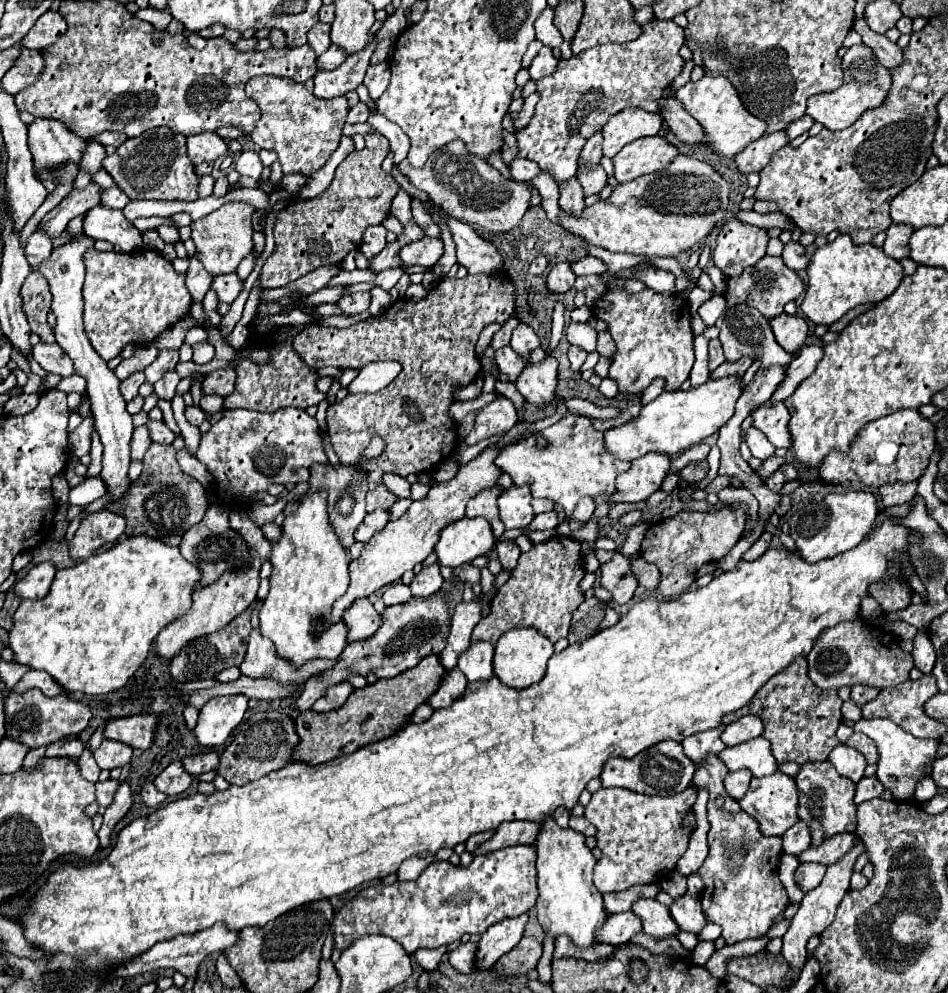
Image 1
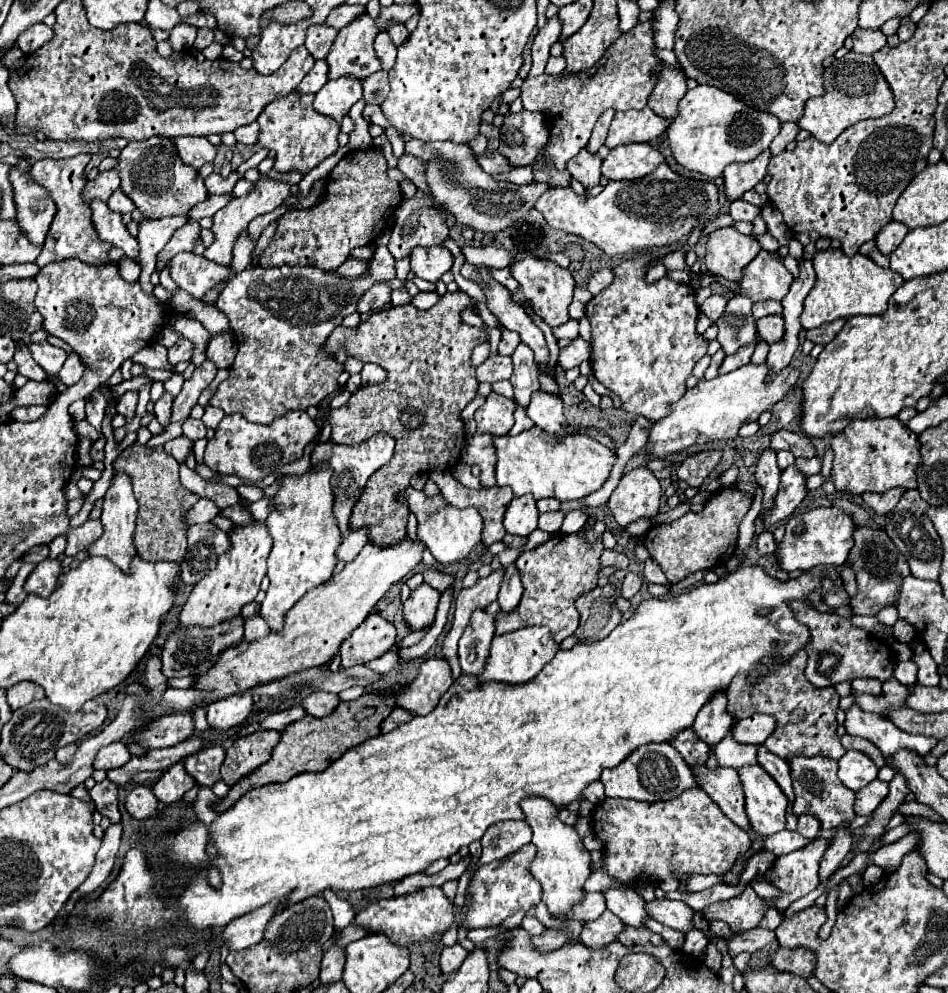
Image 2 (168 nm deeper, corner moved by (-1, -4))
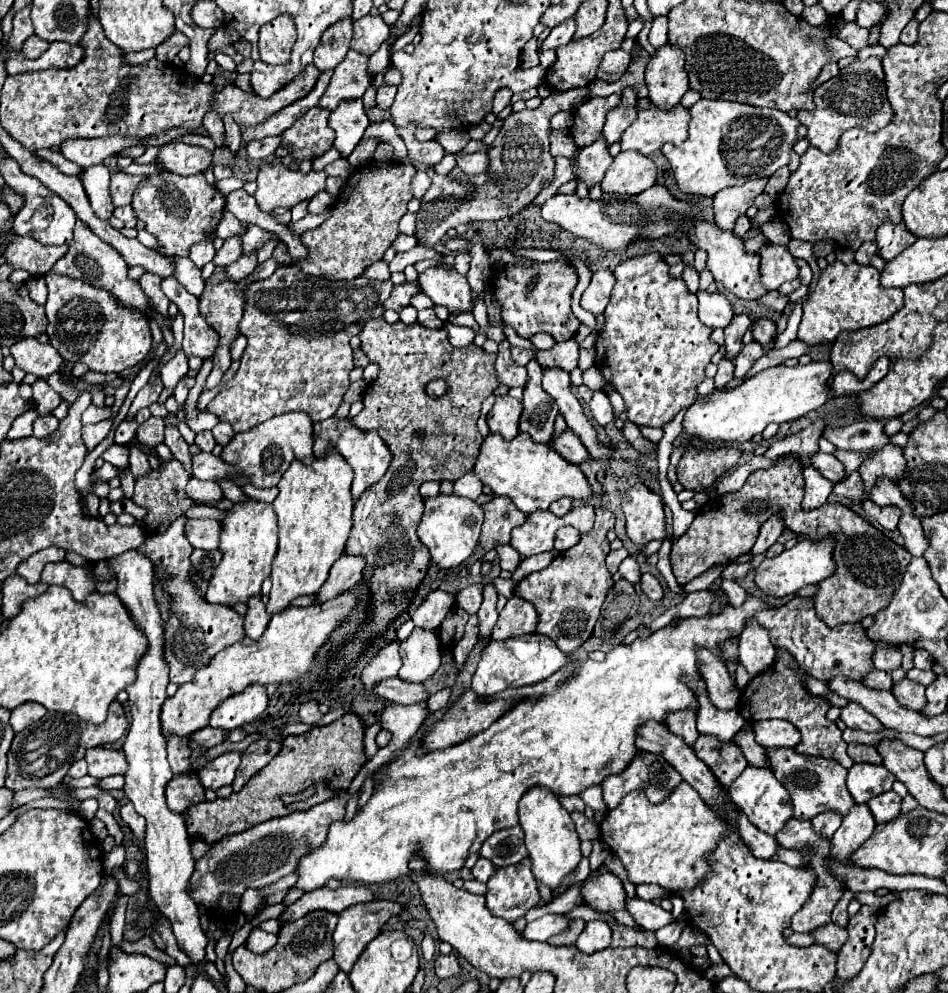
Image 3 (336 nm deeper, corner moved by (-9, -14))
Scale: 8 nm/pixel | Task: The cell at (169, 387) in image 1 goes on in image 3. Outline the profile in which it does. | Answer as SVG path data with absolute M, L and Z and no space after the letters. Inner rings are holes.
M167 424L165 426L165 444L169 446L169 450L173 452L173 456L177 460L181 460L181 464L185 464L185 470L189 472L189 464L191 464L191 454L189 454L189 444L183 440L181 432L177 430L177 426Z

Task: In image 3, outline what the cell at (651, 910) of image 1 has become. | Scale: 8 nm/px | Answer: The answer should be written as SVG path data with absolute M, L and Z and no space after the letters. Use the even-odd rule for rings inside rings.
M603 872L601 876L589 880L583 886L583 898L595 910L605 910L605 912L627 910L625 906L627 894L623 890L623 884L611 872Z

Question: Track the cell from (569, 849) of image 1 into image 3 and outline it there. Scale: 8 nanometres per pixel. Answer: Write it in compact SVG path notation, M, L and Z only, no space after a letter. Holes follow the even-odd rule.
M531 788L519 802L519 826L525 832L525 846L533 862L531 870L535 880L555 892L563 884L563 880L571 872L575 872L583 858L579 850L581 840L575 832L575 824L569 812L559 804L559 798L553 796L553 792L549 792L547 788Z

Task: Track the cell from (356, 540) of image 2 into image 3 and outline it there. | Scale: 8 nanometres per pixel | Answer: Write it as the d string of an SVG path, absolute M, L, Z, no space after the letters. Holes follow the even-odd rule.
M343 554L331 568L329 572L329 580L325 582L325 588L321 588L319 600L331 600L333 596L353 588L361 578L363 578L363 570L365 570L365 560L361 560L361 556L349 556Z

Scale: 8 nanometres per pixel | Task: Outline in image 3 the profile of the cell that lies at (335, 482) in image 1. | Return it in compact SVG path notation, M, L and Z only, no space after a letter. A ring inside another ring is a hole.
M327 418L323 422L315 422L315 456L323 458L329 450L337 450L353 468L355 478L353 478L353 486L351 486L351 494L353 500L357 502L359 496L365 492L365 488L373 486L377 480L381 480L387 472L387 468L393 462L393 454L387 448L387 444L379 438L377 432L363 432L359 428L353 428L349 418L345 420L337 420L337 418Z

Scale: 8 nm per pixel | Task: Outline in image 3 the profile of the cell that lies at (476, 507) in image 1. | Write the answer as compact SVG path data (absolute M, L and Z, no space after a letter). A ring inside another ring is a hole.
M495 496L481 508L485 512L485 522L481 528L481 546L485 552L499 544L509 544L511 530L525 522L525 514L507 496Z

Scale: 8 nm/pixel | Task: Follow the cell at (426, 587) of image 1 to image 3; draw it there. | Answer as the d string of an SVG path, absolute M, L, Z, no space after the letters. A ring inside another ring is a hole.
M415 628L411 636L401 642L399 652L403 658L399 670L401 680L425 682L441 664L441 642L433 630Z

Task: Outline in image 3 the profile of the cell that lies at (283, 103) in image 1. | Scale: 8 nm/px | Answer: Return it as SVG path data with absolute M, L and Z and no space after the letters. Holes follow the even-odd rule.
M315 106L281 134L281 146L289 148L289 156L295 164L315 160L333 148L335 132L327 124L329 114L327 108Z

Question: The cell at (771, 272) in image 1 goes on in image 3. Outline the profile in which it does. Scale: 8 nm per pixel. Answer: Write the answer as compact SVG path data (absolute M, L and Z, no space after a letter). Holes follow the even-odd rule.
M765 244L759 250L759 256L761 256L761 284L767 290L775 290L783 282L795 280L799 276L799 268L795 266L795 258L789 254L787 246Z

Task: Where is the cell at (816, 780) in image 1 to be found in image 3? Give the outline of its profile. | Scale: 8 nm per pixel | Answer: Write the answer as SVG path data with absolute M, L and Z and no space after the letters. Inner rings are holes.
M773 748L767 752L769 752L769 760L773 764L771 770L773 770L775 778L787 788L787 792L791 796L795 818L811 820L813 816L817 816L821 812L837 812L841 816L847 816L847 812L855 806L855 800L851 798L851 794L845 786L847 770L839 762L827 760L827 758L803 756L789 748Z

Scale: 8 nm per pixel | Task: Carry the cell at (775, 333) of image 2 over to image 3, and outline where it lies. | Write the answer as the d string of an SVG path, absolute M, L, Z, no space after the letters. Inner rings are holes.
M761 318L761 320L753 326L753 338L755 338L759 344L769 346L769 344L773 344L775 338L777 338L777 326L775 326L771 320Z

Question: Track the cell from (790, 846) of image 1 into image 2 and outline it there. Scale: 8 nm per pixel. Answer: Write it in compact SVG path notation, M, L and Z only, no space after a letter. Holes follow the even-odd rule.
M811 814L799 816L799 828L797 828L797 832L799 832L799 834L803 834L803 836L805 836L805 838L809 838L809 840L813 840L813 838L817 838L819 830L821 830L821 826L819 826L817 818L813 818Z

